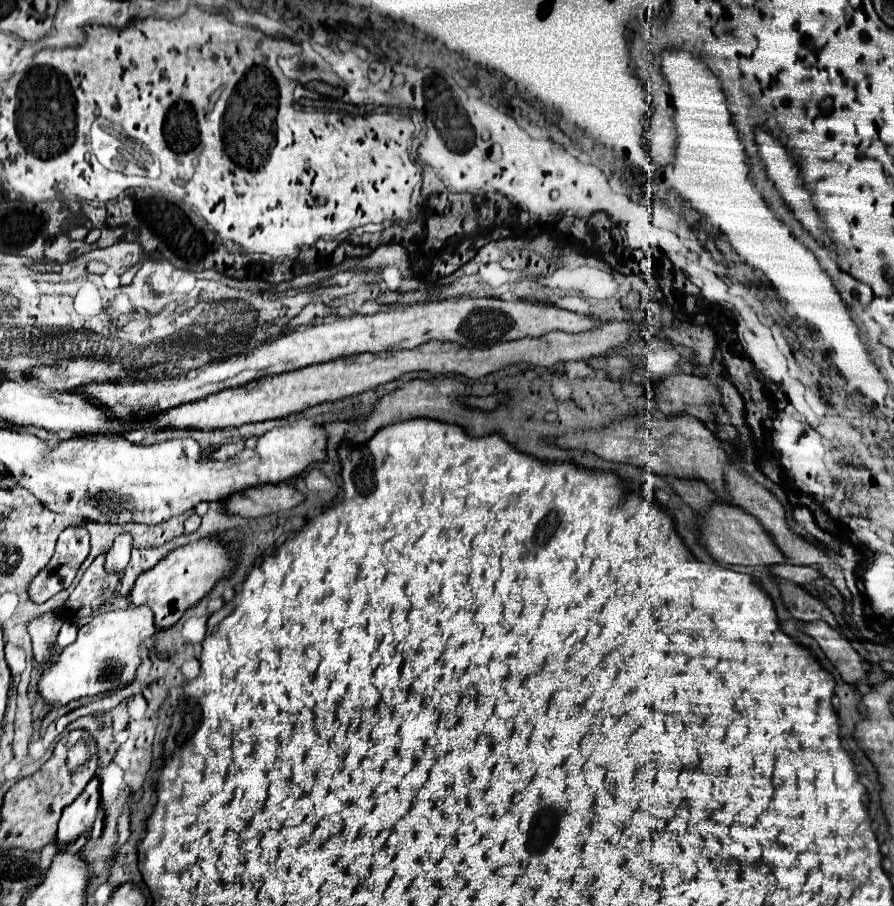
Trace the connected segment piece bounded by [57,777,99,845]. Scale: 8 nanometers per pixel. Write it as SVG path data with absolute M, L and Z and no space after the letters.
M93 777L87 783L85 791L69 807L65 807L59 819L57 841L61 845L69 845L77 841L81 835L85 835L85 831L95 821L97 807L99 807L99 777Z

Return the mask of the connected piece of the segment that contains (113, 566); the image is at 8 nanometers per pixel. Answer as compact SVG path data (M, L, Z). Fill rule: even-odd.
M123 533L115 539L111 551L107 553L107 559L105 559L105 571L107 573L115 573L115 575L121 575L123 569L127 567L129 563L129 553L131 553L131 535Z

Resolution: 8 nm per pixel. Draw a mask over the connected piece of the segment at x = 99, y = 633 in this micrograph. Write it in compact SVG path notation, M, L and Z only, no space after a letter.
M133 607L125 611L109 611L93 617L79 629L77 641L61 651L51 663L45 665L39 681L39 693L47 703L65 705L73 699L95 697L131 683L143 663L145 651L157 653L153 637L157 633L153 611L149 607Z

